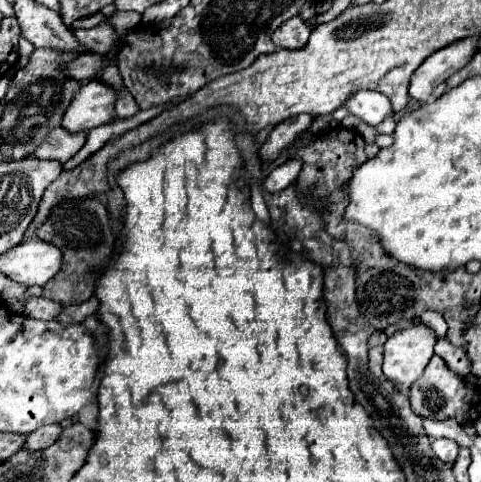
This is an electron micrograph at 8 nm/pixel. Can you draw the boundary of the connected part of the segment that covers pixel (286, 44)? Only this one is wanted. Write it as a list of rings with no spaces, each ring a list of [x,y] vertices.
[[[301,17],[289,19],[283,27],[279,27],[273,35],[273,43],[279,49],[301,49],[305,47],[307,39],[309,39],[311,29],[307,27],[307,23]]]

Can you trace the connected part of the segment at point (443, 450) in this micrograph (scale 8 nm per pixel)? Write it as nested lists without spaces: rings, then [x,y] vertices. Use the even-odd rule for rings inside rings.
[[[435,439],[431,443],[431,449],[433,449],[435,457],[443,463],[453,463],[455,457],[457,457],[457,451],[459,451],[457,443],[451,441],[451,439]]]

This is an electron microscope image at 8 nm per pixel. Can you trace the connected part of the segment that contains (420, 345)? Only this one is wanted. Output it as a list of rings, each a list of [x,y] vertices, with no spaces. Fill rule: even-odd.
[[[423,323],[399,329],[385,343],[383,375],[399,391],[409,391],[411,383],[423,375],[423,369],[433,357],[435,343],[435,331]]]

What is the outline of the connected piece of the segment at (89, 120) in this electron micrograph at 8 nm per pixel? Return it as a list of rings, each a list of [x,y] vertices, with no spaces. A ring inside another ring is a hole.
[[[89,81],[83,85],[75,99],[69,103],[61,127],[67,133],[81,133],[93,127],[105,125],[115,115],[115,95],[111,95],[111,87],[103,87],[103,83]]]

